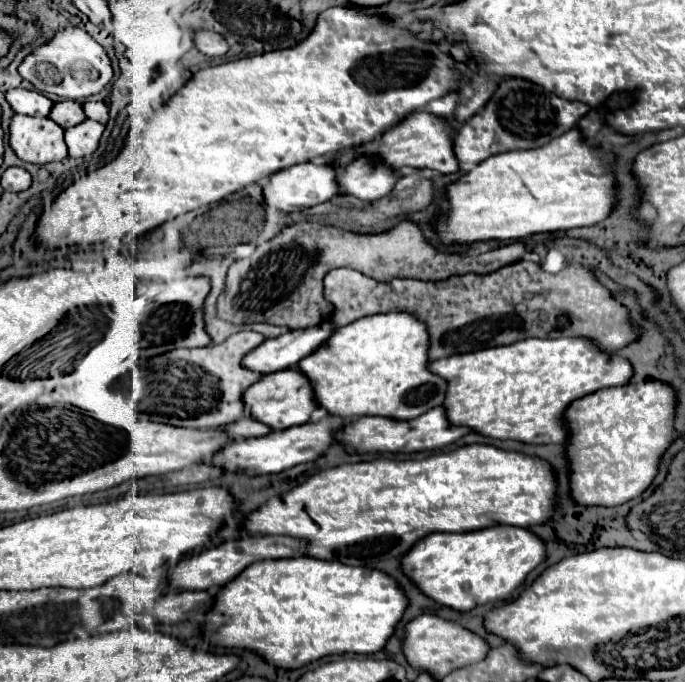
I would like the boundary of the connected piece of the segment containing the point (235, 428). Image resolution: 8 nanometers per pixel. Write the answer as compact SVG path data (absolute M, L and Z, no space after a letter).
M240 419L238 423L230 423L226 425L228 431L232 431L232 441L236 439L248 439L248 437L262 437L270 433L270 427L256 421L256 419Z

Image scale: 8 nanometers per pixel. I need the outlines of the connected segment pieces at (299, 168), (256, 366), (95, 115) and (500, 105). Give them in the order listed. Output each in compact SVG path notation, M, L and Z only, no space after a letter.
M300 163L286 167L278 173L274 173L268 181L268 185L262 187L262 197L266 205L276 207L278 211L284 213L294 213L302 209L310 209L314 205L326 203L338 193L338 183L336 183L336 169L332 165L314 165L314 163Z
M324 321L310 329L288 331L280 337L266 339L264 343L260 343L260 347L254 347L244 357L244 367L260 375L296 367L298 361L316 351L332 335L332 331L334 327Z
M86 101L82 105L84 113L88 119L94 119L94 121L100 121L100 123L106 123L108 121L108 109L102 101Z
M504 79L486 107L454 131L452 151L458 159L459 170L468 172L473 164L504 151L542 147L550 139L560 137L572 129L588 111L590 107L586 103L556 97L554 93L546 93L542 87L530 81Z

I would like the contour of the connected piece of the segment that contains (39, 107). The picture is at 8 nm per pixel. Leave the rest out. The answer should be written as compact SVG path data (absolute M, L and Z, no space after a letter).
M8 89L6 91L6 101L14 109L14 113L34 115L34 117L48 117L48 113L54 105L42 93L28 91L28 89Z

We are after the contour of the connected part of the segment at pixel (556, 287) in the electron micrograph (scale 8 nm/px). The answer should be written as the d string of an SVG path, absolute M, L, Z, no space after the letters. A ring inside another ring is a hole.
M524 259L488 275L462 275L438 283L418 279L392 279L380 283L354 269L332 269L324 277L324 297L334 305L330 323L342 327L356 319L390 311L416 315L416 319L428 325L430 361L500 347L500 343L510 345L528 337L588 337L598 349L614 353L636 339L636 329L630 327L626 309L616 303L606 289L602 303L602 289L604 287L596 283L596 277L586 267L568 265L552 275ZM516 305L524 305L526 311L516 311Z

